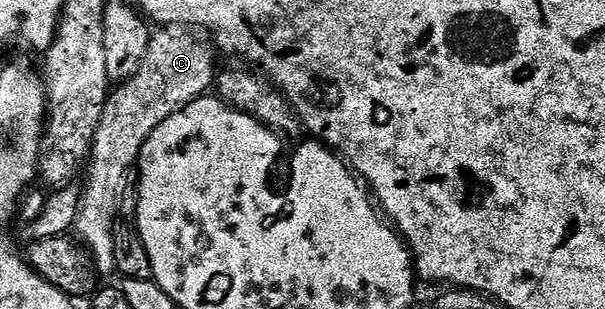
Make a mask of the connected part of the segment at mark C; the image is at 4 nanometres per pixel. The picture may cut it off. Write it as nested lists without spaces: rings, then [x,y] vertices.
[[[182,24],[157,27],[138,70],[108,93],[92,143],[91,158],[86,168],[89,171],[88,182],[82,186],[80,213],[74,229],[75,235],[86,245],[97,273],[112,272],[118,265],[116,219],[120,216],[120,203],[128,188],[128,171],[137,167],[146,138],[150,138],[150,134],[154,134],[170,114],[205,95],[211,89],[208,87],[217,83],[217,49],[209,41],[208,45],[203,35],[195,34],[200,35]]]

